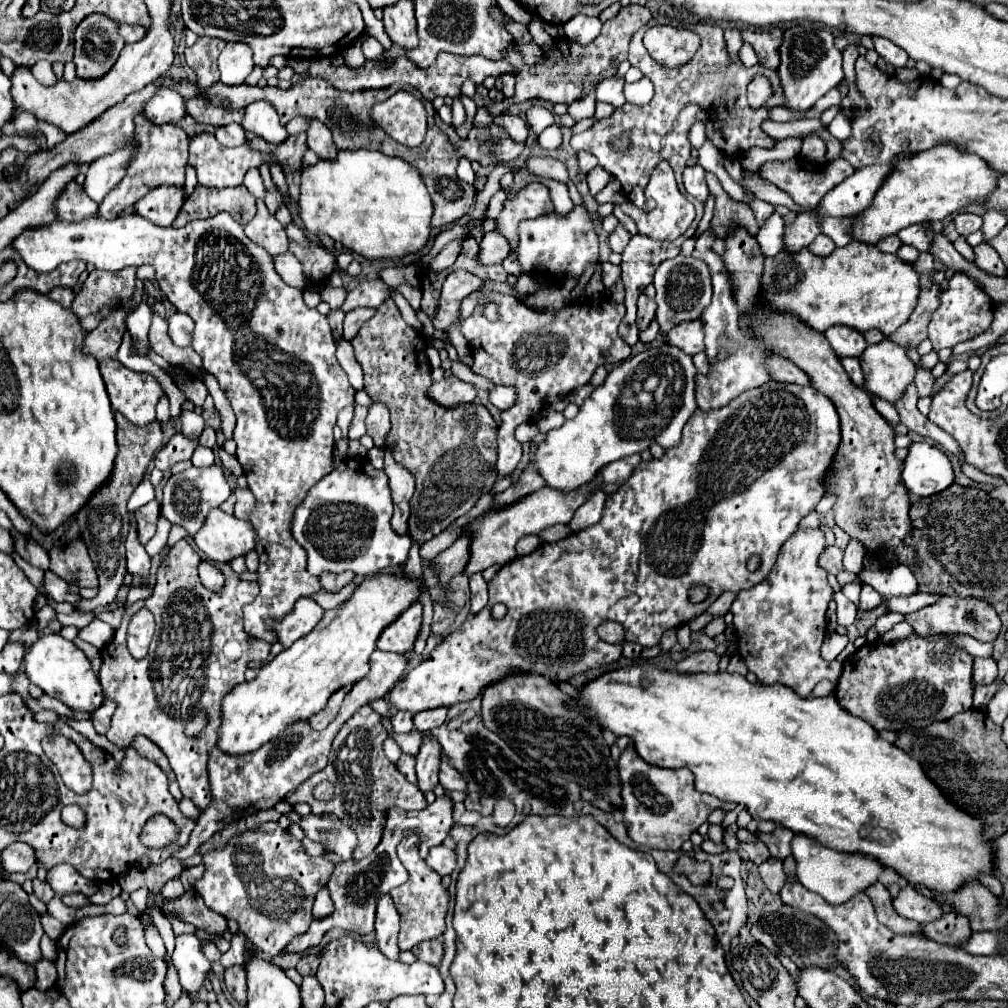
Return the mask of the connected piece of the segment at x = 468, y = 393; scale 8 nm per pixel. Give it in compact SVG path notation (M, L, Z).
M449 376L449 378L441 378L439 382L431 384L429 396L433 402L443 404L443 408L451 408L457 404L473 402L473 398L477 396L477 388L473 384L461 382L455 376Z

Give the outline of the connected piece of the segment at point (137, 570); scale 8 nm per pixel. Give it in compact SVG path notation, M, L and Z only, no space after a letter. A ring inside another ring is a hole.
M133 524L129 528L129 536L125 540L125 546L127 546L127 568L129 568L129 572L135 576L147 576L149 566L151 566L151 558L145 552L143 544L137 540L137 528Z

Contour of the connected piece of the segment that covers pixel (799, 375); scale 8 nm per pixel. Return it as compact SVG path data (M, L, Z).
M767 356L765 358L765 368L769 368L769 376L771 380L777 380L777 382L793 382L793 384L811 384L807 374L797 368L791 360L787 358L781 358L781 356Z

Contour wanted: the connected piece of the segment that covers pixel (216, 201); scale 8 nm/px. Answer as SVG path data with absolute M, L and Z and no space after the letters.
M197 186L193 194L187 198L185 206L181 208L177 220L173 222L175 226L187 224L189 220L197 218L211 218L217 212L229 212L241 226L247 224L247 212L249 204L255 204L253 194L245 186L235 186L235 188L205 188Z

